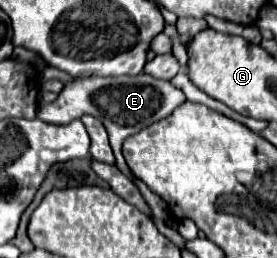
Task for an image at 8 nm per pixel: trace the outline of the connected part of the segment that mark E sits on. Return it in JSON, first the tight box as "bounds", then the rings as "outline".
{"bounds":[36,73,186,182],"outline":[[[146,73],[134,75],[134,77],[94,77],[94,79],[74,79],[64,83],[58,99],[48,105],[40,105],[36,117],[44,123],[54,125],[66,125],[74,119],[80,119],[82,115],[96,117],[108,131],[110,145],[114,149],[116,167],[120,169],[132,182],[134,177],[123,157],[122,141],[144,127],[152,125],[154,121],[160,121],[168,117],[176,107],[180,107],[186,101],[186,95],[174,87],[170,81],[154,79]]]}

